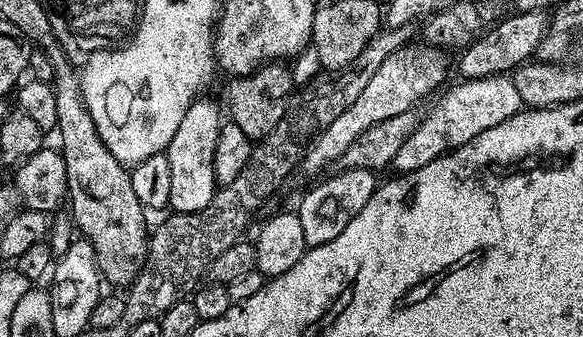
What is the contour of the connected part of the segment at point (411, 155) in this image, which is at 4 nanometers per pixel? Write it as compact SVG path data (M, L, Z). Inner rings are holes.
M493 74L487 78L468 78L459 81L459 86L454 86L424 117L419 121L416 132L404 140L404 145L400 152L396 152L392 166L395 171L407 174L416 168L424 168L424 164L432 164L442 154L449 154L450 151L476 140L480 132L488 132L488 128L496 128L496 124L504 124L512 116L516 116L523 110L523 104L520 100L520 92L516 92L516 84L513 77L505 74Z

